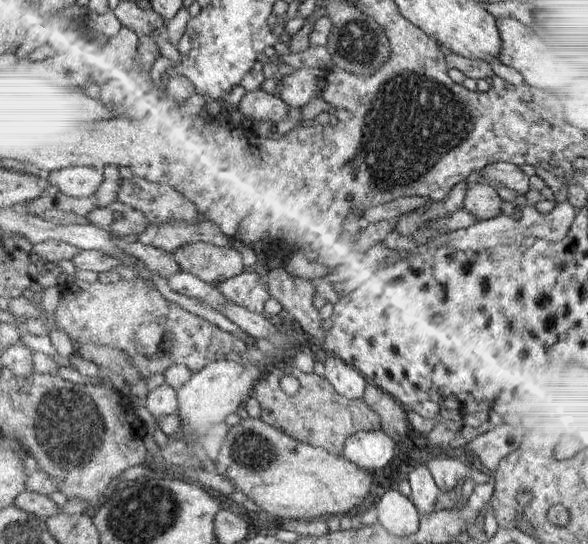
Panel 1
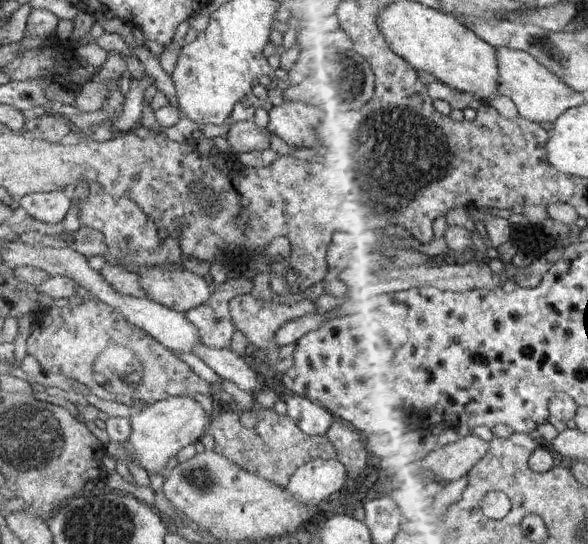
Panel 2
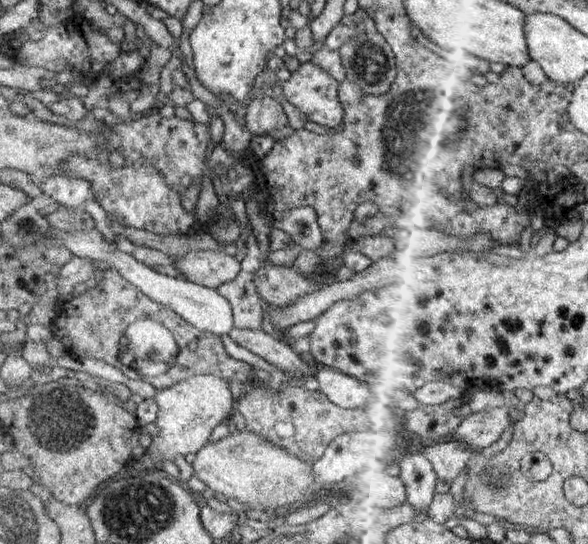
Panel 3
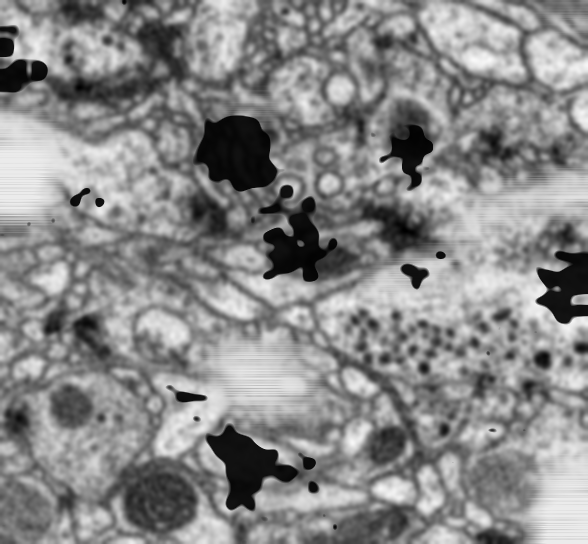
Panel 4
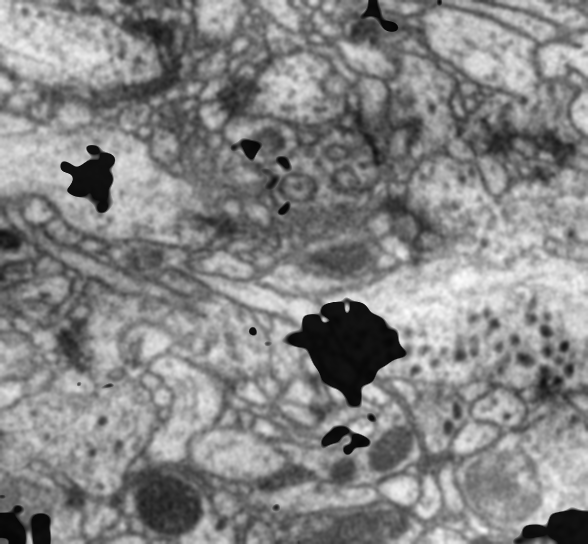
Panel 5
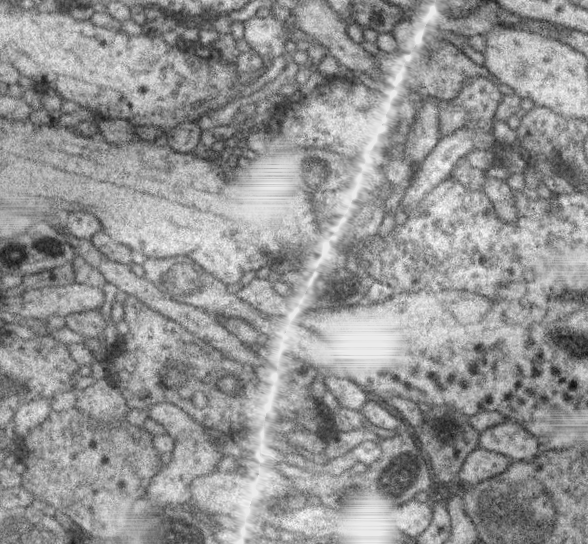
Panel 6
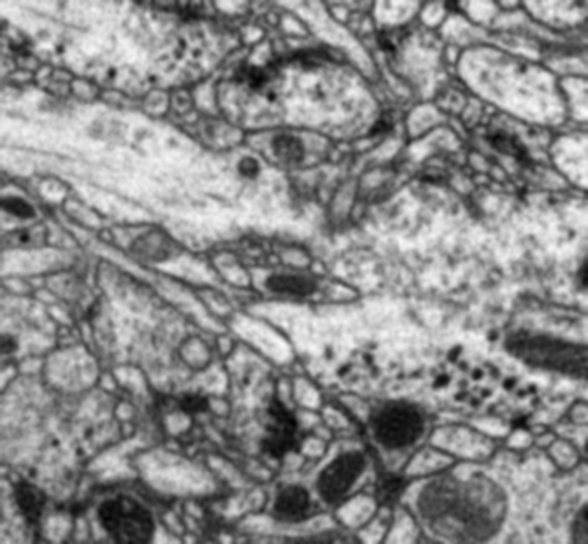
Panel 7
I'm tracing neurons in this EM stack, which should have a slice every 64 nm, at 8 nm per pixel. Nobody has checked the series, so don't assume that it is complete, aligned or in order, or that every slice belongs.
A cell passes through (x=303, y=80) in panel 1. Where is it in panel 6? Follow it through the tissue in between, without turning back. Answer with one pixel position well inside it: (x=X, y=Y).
(x=343, y=116)

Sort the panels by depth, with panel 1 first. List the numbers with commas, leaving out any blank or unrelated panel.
1, 2, 3, 4, 5, 6, 7

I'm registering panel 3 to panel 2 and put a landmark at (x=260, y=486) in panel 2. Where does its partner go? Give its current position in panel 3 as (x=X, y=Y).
(x=295, y=460)

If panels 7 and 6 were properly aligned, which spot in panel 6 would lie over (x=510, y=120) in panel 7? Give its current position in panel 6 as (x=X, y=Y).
(x=544, y=113)

